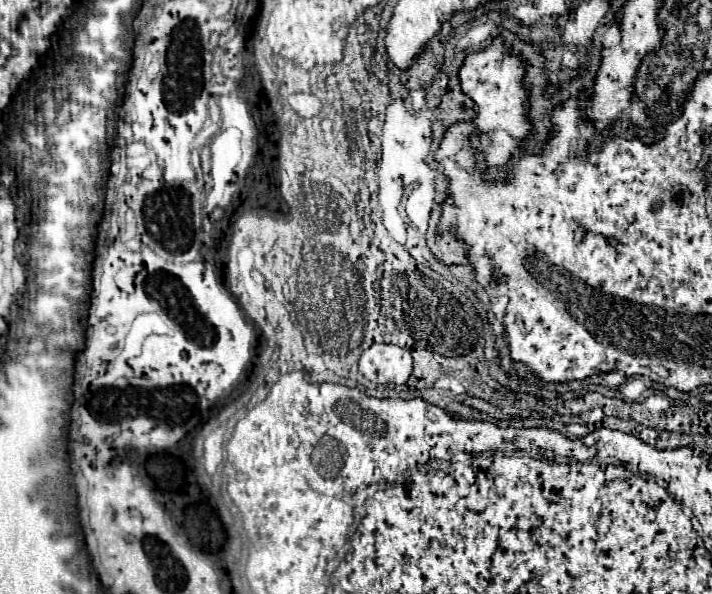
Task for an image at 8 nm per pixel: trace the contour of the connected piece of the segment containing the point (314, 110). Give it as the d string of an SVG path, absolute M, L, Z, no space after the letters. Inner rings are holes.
M299 95L289 97L289 105L301 115L301 117L315 117L321 111L319 99L299 99Z

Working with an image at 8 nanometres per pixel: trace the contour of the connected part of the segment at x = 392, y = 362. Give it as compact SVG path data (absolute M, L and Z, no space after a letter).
M375 343L359 359L359 371L381 385L403 385L413 369L411 353L399 345Z

